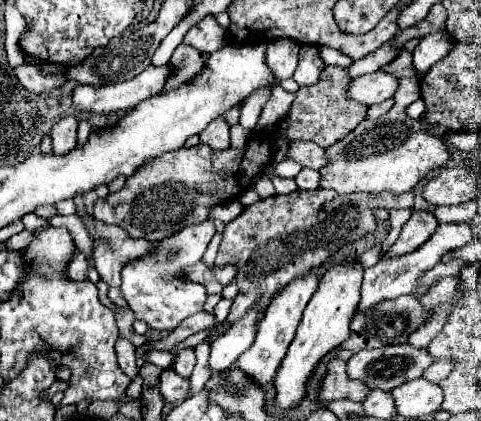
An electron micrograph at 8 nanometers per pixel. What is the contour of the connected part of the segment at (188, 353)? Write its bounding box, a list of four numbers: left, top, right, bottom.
[173,348,195,378]

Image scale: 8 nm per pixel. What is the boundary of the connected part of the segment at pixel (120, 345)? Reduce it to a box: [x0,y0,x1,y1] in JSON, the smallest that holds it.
[115,336,137,378]

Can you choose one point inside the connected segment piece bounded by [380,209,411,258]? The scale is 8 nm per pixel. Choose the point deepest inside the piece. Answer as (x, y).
(397, 218)

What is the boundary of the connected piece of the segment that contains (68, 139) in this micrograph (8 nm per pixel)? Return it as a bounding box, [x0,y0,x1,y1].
[51,116,77,154]

